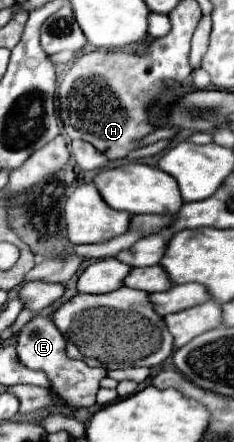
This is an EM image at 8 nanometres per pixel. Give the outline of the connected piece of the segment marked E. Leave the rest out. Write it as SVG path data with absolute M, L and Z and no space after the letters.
M35 315L23 325L23 329L17 335L17 355L25 367L35 369L35 371L37 369L45 371L55 391L59 393L61 399L65 399L69 407L81 409L81 407L95 405L99 381L107 375L107 371L103 367L89 367L85 361L69 359L65 355L65 337L61 335L61 331L57 329L57 325L53 323L49 315Z

